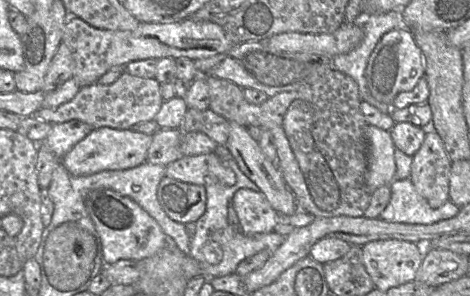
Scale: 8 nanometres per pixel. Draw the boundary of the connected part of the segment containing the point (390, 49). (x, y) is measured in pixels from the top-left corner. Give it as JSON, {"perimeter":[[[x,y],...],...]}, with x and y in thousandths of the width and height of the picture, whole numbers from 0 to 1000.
{"perimeter":[[[851,88],[819,111],[802,145],[779,223],[779,274],[800,338],[832,355],[849,314],[877,304],[902,247],[898,176],[874,101]]]}

